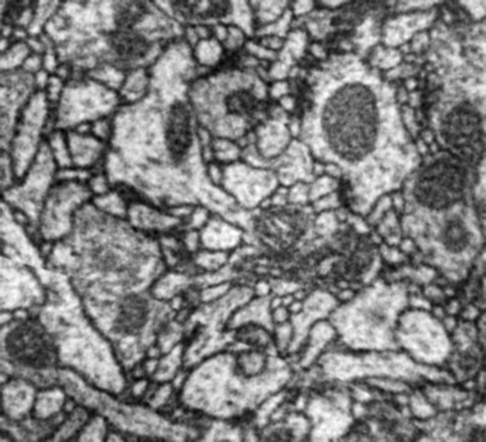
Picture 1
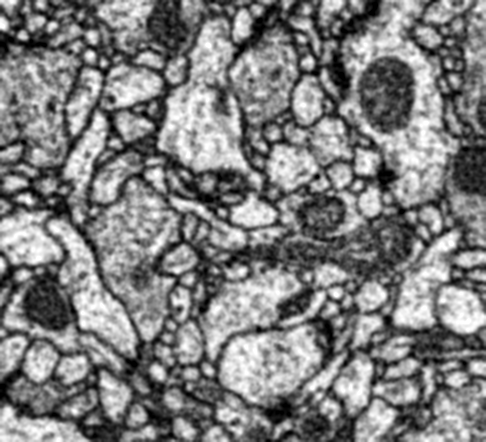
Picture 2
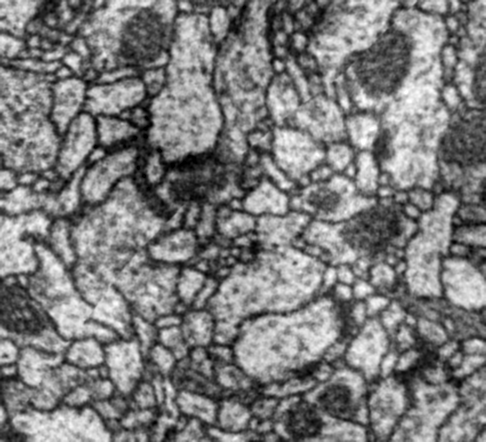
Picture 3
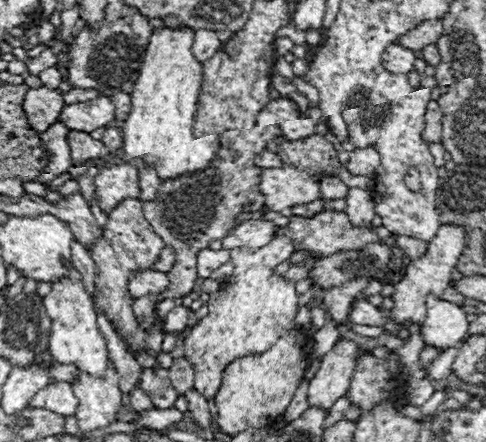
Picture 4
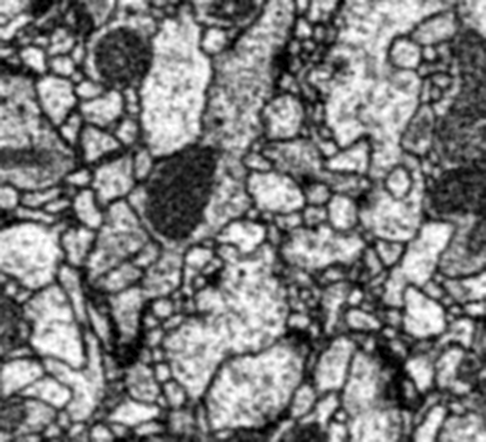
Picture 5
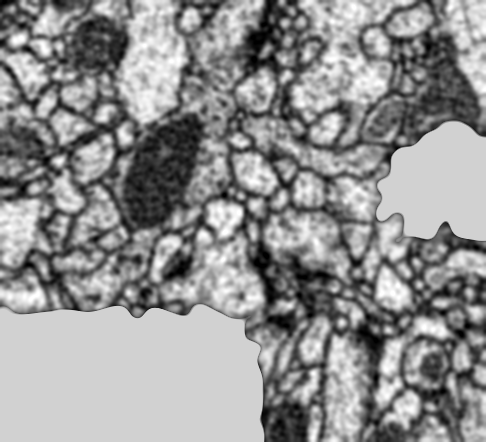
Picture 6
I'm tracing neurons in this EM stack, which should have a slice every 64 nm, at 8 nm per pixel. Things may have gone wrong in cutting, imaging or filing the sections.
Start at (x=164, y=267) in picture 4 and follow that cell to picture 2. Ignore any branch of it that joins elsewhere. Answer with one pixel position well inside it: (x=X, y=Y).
(x=190, y=223)

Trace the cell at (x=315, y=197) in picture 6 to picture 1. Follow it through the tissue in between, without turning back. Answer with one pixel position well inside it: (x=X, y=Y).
(x=327, y=225)

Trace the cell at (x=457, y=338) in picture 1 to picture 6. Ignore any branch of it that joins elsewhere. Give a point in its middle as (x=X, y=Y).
(x=424, y=366)

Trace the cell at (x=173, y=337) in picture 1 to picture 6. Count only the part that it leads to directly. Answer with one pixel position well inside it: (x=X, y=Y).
(x=133, y=293)

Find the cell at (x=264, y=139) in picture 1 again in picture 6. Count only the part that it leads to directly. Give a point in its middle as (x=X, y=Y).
(x=254, y=95)

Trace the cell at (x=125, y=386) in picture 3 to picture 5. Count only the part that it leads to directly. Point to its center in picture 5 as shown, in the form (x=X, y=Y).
(x=89, y=386)

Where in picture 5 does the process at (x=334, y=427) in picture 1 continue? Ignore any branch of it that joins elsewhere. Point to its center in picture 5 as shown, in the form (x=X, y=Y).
(x=332, y=371)

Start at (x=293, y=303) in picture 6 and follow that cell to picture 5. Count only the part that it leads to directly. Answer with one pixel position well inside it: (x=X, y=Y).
(x=298, y=322)

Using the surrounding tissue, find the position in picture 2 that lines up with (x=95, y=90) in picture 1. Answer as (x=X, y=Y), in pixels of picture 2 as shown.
(x=145, y=74)

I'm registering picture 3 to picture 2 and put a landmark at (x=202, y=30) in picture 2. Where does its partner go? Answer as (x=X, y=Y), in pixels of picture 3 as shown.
(x=182, y=36)

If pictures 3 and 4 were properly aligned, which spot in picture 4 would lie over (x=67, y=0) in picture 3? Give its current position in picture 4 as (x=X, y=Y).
(x=48, y=16)

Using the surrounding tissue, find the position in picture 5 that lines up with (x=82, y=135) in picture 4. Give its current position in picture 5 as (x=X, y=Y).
(x=96, y=133)

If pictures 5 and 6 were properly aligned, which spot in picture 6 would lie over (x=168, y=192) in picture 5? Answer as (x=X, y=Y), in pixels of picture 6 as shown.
(x=151, y=169)

